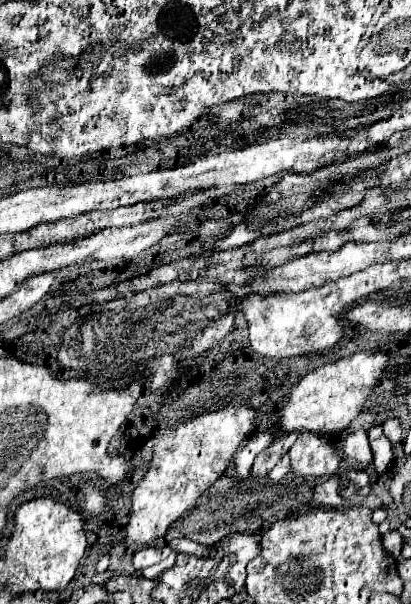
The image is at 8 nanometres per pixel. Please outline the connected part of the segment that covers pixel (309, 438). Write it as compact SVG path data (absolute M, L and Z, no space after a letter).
M313 432L299 434L287 456L291 458L289 474L297 478L333 476L341 464L341 456L335 452L335 448Z

